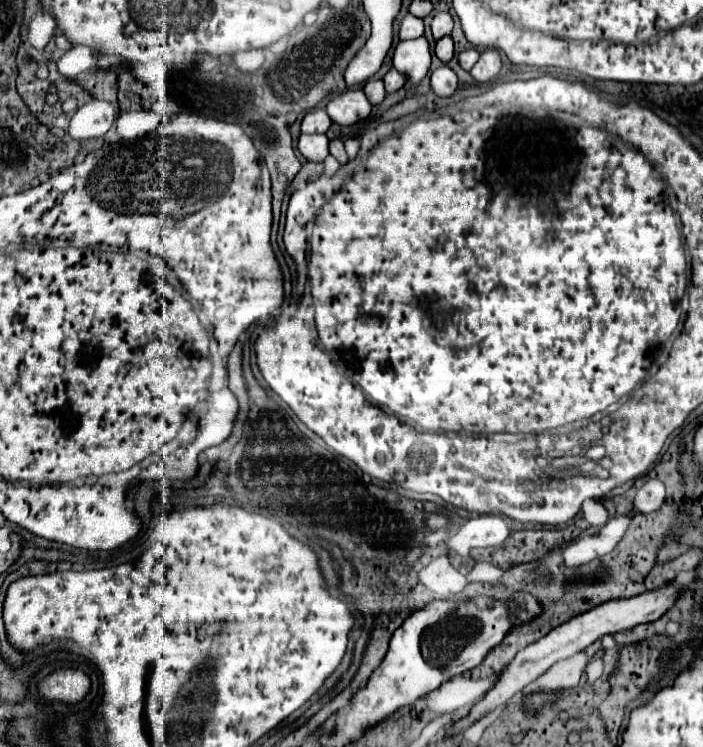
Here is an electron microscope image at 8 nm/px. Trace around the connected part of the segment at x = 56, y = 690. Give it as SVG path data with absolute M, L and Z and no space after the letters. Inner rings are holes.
M58 670L52 676L46 676L38 684L38 692L44 698L60 700L60 702L80 702L90 688L90 680L80 670Z

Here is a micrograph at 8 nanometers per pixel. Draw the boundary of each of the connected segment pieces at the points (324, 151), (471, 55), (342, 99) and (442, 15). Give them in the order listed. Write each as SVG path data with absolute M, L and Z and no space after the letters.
M300 134L298 150L310 162L324 162L324 158L328 156L328 136L326 134Z
M468 48L468 50L462 50L462 52L458 54L458 60L460 60L460 66L462 66L464 70L470 70L470 68L472 68L472 66L476 64L478 56L480 56L480 52L478 52L476 48Z
M350 88L344 94L332 98L326 106L328 116L340 126L350 126L358 120L364 120L370 114L370 110L372 104L368 102L362 88Z
M436 12L432 18L432 34L434 38L442 38L452 32L452 16L448 12Z

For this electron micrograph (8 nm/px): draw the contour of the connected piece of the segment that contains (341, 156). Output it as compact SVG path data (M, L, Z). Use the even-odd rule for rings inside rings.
M338 138L330 142L330 154L332 154L340 164L346 164L346 162L348 162L348 154L346 154L346 150L344 150L344 142L338 140Z

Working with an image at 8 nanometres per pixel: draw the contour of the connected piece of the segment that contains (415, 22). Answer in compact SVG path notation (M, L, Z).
M406 14L402 24L400 24L400 40L410 40L410 38L420 38L424 34L424 22L412 14Z

